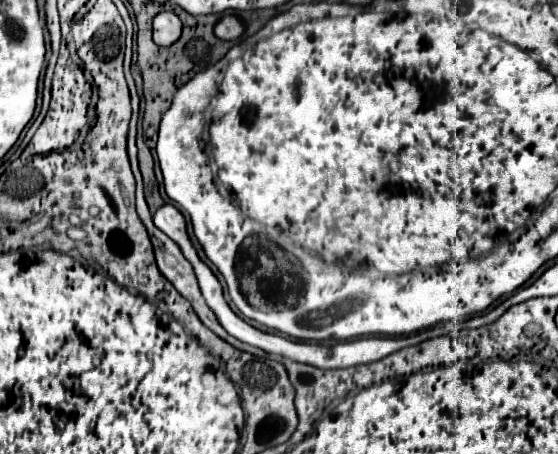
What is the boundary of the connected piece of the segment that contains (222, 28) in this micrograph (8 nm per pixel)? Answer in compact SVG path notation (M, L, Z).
M224 16L216 24L216 36L220 40L238 40L242 34L244 34L244 26L236 16Z

